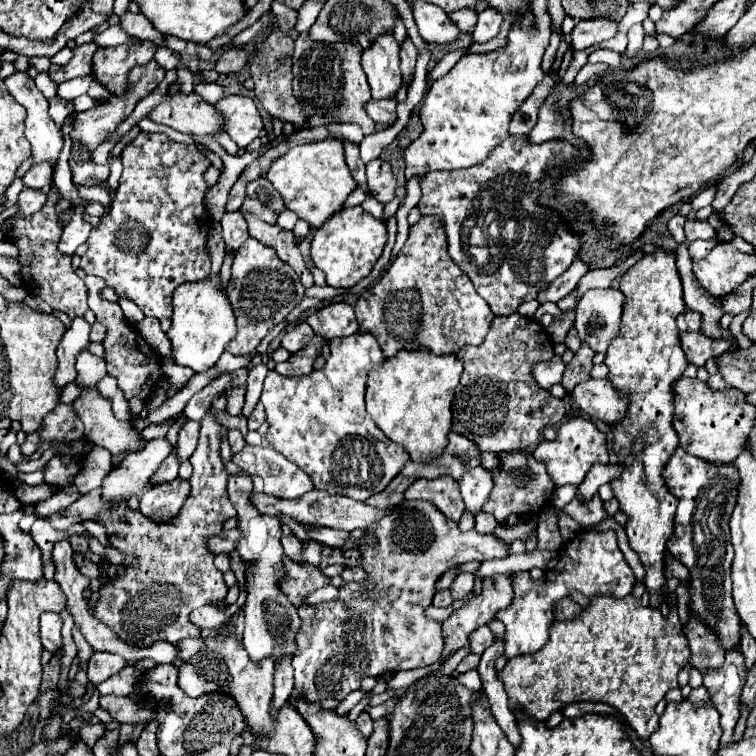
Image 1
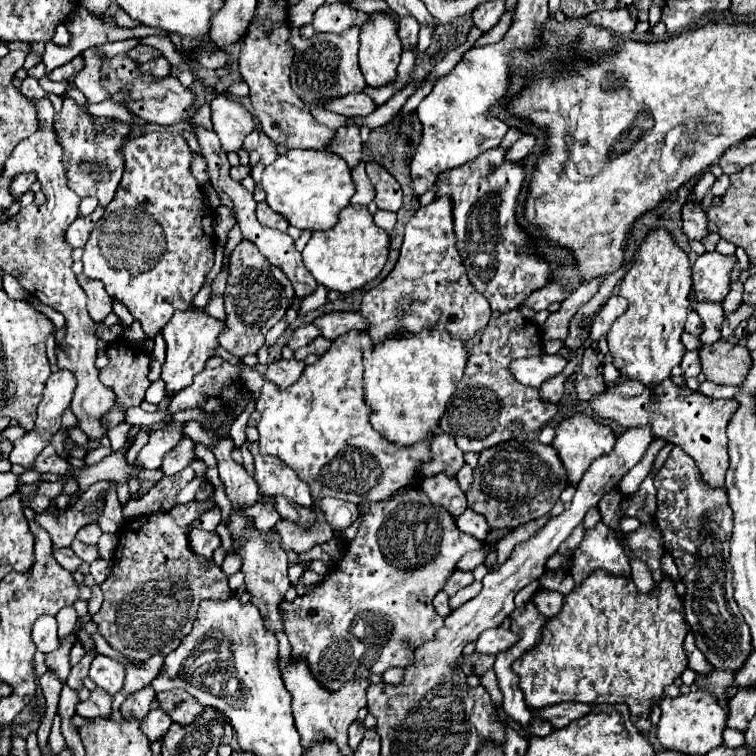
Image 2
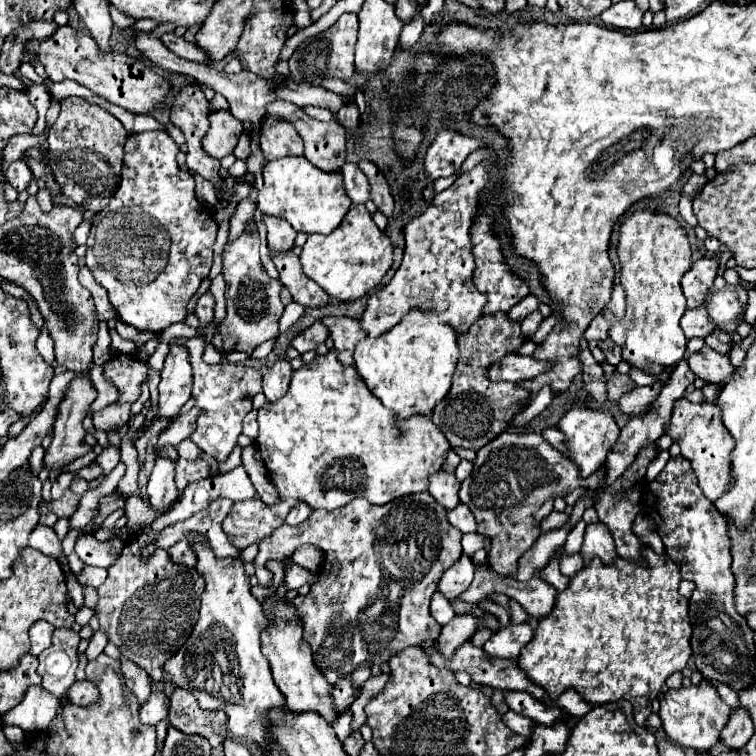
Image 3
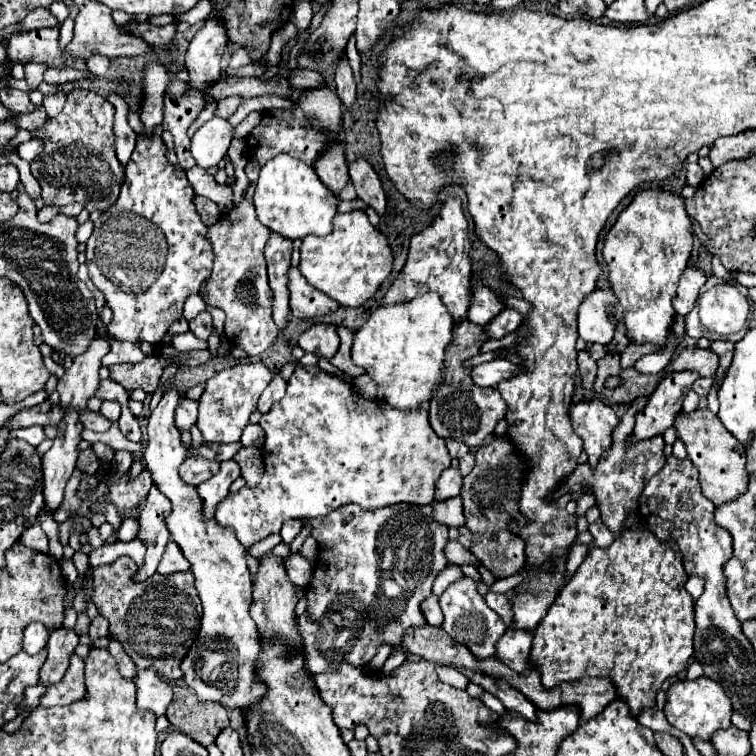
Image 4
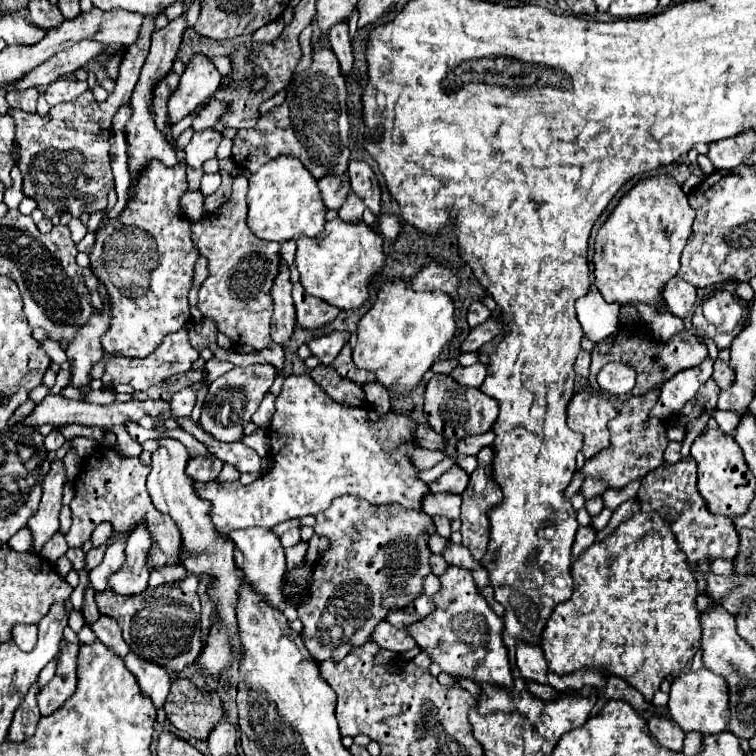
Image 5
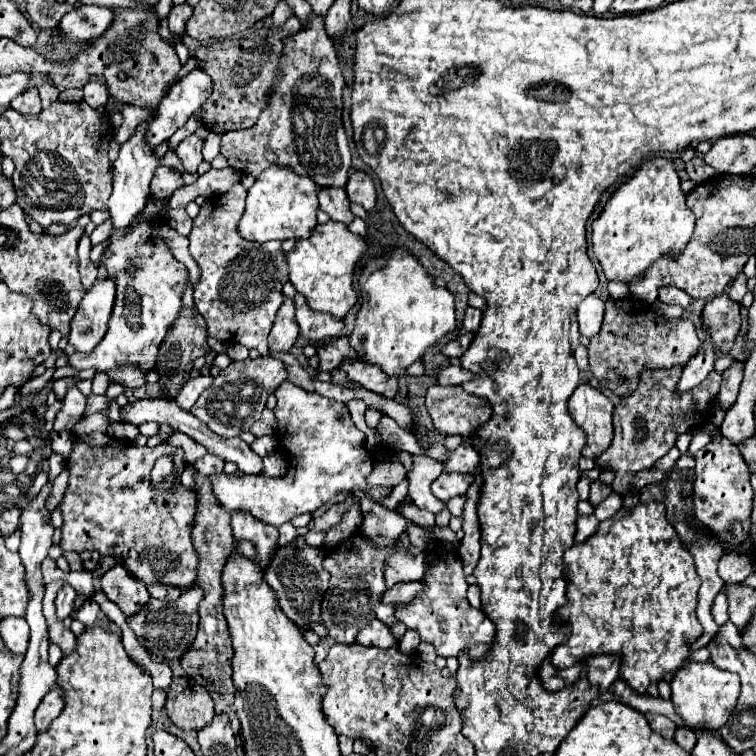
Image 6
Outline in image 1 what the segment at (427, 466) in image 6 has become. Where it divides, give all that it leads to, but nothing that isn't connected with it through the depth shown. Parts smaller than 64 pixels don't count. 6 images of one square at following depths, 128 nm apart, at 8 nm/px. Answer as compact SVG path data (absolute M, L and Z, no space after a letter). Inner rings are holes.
M480 512L480 514L476 514L476 526L474 526L474 530L480 532L480 534L490 534L496 528L496 524L498 522L496 522L494 516Z

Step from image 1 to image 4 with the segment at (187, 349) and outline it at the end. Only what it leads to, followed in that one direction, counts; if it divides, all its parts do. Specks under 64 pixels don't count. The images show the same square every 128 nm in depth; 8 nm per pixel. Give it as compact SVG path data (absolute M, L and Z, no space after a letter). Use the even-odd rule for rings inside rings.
M174 388L164 392L160 404L150 416L148 448L144 450L144 462L152 472L154 486L172 502L172 512L164 520L172 540L180 546L184 558L190 562L190 572L194 574L196 590L204 606L202 628L180 668L186 684L196 692L198 700L214 700L224 708L236 708L244 712L244 708L266 694L266 686L256 680L254 670L260 654L260 642L256 624L248 612L252 602L252 578L244 560L246 548L232 532L220 528L216 518L204 518L202 500L196 492L196 486L184 484L178 474L180 464L186 460L186 448L174 424L174 410L180 398L182 396ZM206 656L214 656L212 670L204 668Z

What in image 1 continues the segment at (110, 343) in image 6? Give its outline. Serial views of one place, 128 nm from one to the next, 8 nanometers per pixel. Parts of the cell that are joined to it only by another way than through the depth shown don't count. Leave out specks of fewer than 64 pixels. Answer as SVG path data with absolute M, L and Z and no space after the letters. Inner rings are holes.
M140 132L122 150L124 172L120 186L112 198L108 214L104 214L94 226L88 238L88 250L82 256L80 268L86 274L104 278L106 286L112 288L120 298L132 300L144 316L170 318L172 316L172 294L184 282L200 282L210 274L210 254L206 240L212 228L208 212L204 208L204 194L208 190L204 182L204 172L208 160L194 144L182 144L170 140L166 134Z

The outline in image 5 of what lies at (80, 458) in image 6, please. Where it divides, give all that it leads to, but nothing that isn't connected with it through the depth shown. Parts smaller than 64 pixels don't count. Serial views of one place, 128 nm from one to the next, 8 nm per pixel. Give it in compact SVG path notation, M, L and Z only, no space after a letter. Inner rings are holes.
M98 444L90 456L84 458L82 470L74 484L74 500L70 502L72 510L72 526L66 534L66 542L70 548L82 548L86 540L90 540L92 530L100 522L110 522L116 534L128 534L136 524L146 524L150 536L152 536L152 550L148 554L148 566L150 570L160 566L172 566L182 562L182 542L180 542L180 530L176 528L176 522L162 512L158 512L152 506L152 500L146 490L146 476L150 472L150 466L140 464L138 458L126 458L118 454L114 448L106 448Z

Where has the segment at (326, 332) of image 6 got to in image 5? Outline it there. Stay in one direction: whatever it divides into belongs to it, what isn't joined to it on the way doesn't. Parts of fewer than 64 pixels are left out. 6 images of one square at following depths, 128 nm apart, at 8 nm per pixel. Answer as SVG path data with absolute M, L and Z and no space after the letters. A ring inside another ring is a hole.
M294 284L292 296L294 296L296 314L298 314L298 324L302 328L308 328L308 330L322 328L324 324L334 322L334 318L340 314L340 310L332 308L324 300L308 296L300 284Z

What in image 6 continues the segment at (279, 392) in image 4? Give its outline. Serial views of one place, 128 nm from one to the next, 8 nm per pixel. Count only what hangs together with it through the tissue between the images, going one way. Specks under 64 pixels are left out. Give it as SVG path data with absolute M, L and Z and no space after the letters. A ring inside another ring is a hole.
M266 408L262 412L262 418L256 424L252 424L250 432L254 436L274 436L276 434L276 418L274 418L274 412Z

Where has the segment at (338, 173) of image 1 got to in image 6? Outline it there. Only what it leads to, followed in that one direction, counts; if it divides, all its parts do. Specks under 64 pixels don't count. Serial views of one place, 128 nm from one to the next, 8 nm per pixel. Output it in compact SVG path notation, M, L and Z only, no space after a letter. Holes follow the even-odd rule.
M268 166L248 190L246 210L238 224L240 236L252 242L308 238L316 226L318 188L308 176L298 176L290 168Z

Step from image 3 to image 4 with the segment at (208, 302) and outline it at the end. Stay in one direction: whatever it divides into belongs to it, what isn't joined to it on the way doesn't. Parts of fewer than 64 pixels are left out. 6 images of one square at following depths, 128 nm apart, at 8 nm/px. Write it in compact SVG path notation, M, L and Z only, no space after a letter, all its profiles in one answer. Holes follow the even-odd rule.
M204 310L200 312L192 322L190 322L190 330L198 336L198 338L206 338L206 334L212 334L212 316ZM248 362L248 364L236 364L228 370L222 370L214 378L206 382L206 390L202 398L198 400L198 418L196 425L200 428L206 442L238 442L242 436L242 430L248 424L250 414L256 410L258 398L262 390L270 384L272 372L262 362Z

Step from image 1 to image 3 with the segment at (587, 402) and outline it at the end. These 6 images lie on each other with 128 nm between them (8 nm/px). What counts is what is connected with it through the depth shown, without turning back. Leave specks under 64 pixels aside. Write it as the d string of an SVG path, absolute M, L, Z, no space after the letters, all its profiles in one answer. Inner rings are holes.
M656 382L654 386L638 386L632 392L624 394L618 406L628 416L644 414L650 408L650 404L654 402L654 398L660 394L660 390L662 390L662 382ZM686 398L676 400L672 420L668 434L672 436L674 442L680 444L682 456L686 456L696 472L698 486L702 488L704 496L712 502L716 502L722 494L724 488L728 488L728 480L732 480L732 436L728 436L722 418L720 418L720 408L712 402L704 404L694 404Z

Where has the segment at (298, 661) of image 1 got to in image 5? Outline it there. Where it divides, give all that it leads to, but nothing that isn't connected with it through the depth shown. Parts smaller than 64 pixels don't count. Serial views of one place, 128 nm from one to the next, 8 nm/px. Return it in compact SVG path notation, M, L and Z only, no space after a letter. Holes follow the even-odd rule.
M340 496L332 506L316 514L314 532L330 538L330 550L314 566L314 584L308 600L298 608L298 618L304 624L302 640L316 662L328 658L342 660L352 648L370 640L370 632L382 622L388 610L402 610L422 592L422 582L430 574L428 536L436 532L428 514L406 510L400 506L372 506L356 496Z

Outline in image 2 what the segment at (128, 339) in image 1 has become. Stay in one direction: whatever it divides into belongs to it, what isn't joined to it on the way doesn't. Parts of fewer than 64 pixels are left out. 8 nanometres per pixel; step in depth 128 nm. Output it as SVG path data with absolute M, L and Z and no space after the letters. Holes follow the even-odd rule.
M84 274L78 275L78 282L86 292L88 302L87 309L94 320L104 320L112 312L112 298L106 294L104 284L100 280L92 280ZM112 342L106 350L106 356L110 358L110 362L106 368L100 370L100 376L102 376L102 384L116 392L116 404L114 404L112 412L108 412L108 416L104 416L104 426L112 428L112 426L118 426L120 422L124 422L124 414L130 406L142 404L144 392L150 386L150 380L148 380L150 356L144 352L142 346L134 346L134 344L126 344L126 342Z

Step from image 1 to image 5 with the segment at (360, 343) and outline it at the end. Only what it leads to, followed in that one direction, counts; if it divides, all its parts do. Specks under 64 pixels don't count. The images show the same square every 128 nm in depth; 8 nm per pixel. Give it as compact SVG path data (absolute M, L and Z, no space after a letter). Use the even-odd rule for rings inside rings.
M308 374L286 376L276 412L268 428L272 440L272 468L248 486L234 482L194 482L196 494L212 504L210 518L220 532L276 524L324 512L334 498L354 494L374 506L400 504L420 510L428 486L416 478L408 450L416 444L412 432L418 424L396 412L376 414L370 408L352 408L334 402Z

